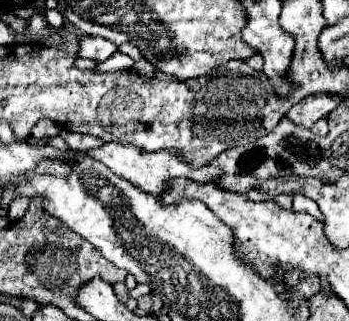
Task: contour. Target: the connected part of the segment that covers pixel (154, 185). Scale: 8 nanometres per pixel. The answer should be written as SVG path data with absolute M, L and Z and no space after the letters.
M103 144L99 150L89 150L89 152L83 152L83 156L89 156L101 164L105 164L111 172L115 172L117 176L129 180L131 184L139 186L141 190L149 192L149 194L161 194L165 190L165 182L171 180L171 178L191 178L195 182L211 182L215 180L221 170L217 168L211 168L211 166L203 166L199 170L193 170L189 168L181 158L177 158L175 152L171 150L157 150L157 152L149 152L149 154L141 154L135 146L121 146L121 144Z

